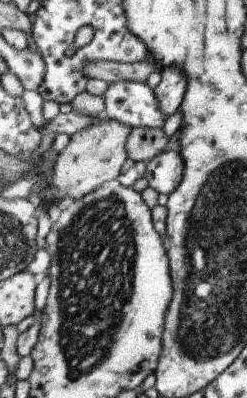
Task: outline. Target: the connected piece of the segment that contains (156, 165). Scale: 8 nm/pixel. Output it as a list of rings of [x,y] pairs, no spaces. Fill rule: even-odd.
[[[163,151],[147,162],[144,178],[158,193],[171,195],[181,183],[185,162],[183,156],[175,151]]]

